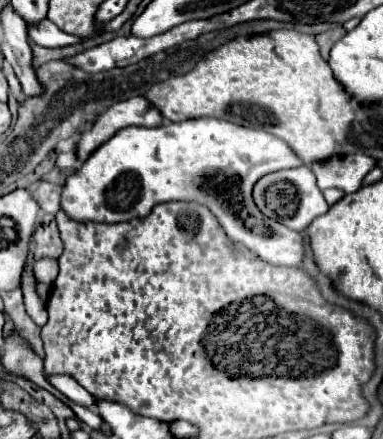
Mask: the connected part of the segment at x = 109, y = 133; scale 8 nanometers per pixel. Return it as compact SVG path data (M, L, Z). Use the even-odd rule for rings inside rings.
M133 97L121 103L115 103L107 111L103 111L89 131L83 131L77 143L77 157L85 161L93 149L107 143L119 129L129 125L143 125L143 127L157 127L165 121L165 117L151 107L147 97Z

